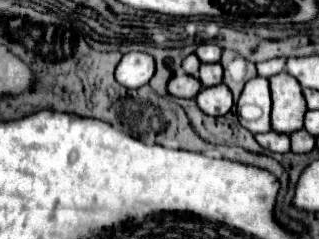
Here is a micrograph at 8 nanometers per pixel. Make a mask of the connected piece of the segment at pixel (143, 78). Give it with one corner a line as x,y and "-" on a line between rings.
140,51
129,52
121,58
115,70
115,80
125,88
141,88
151,80
153,74
155,62
149,54

